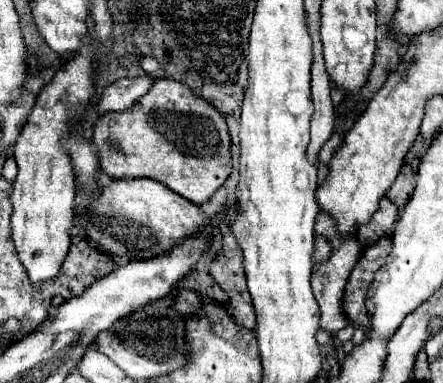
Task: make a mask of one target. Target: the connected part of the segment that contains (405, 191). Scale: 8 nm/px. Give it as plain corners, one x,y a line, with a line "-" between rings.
404,162
398,178
394,180
394,186
390,186
390,190
386,192
386,196
396,204
396,206
404,206
410,196
412,196
412,190
414,190
414,184
416,184
416,174
412,170
412,166
408,162

